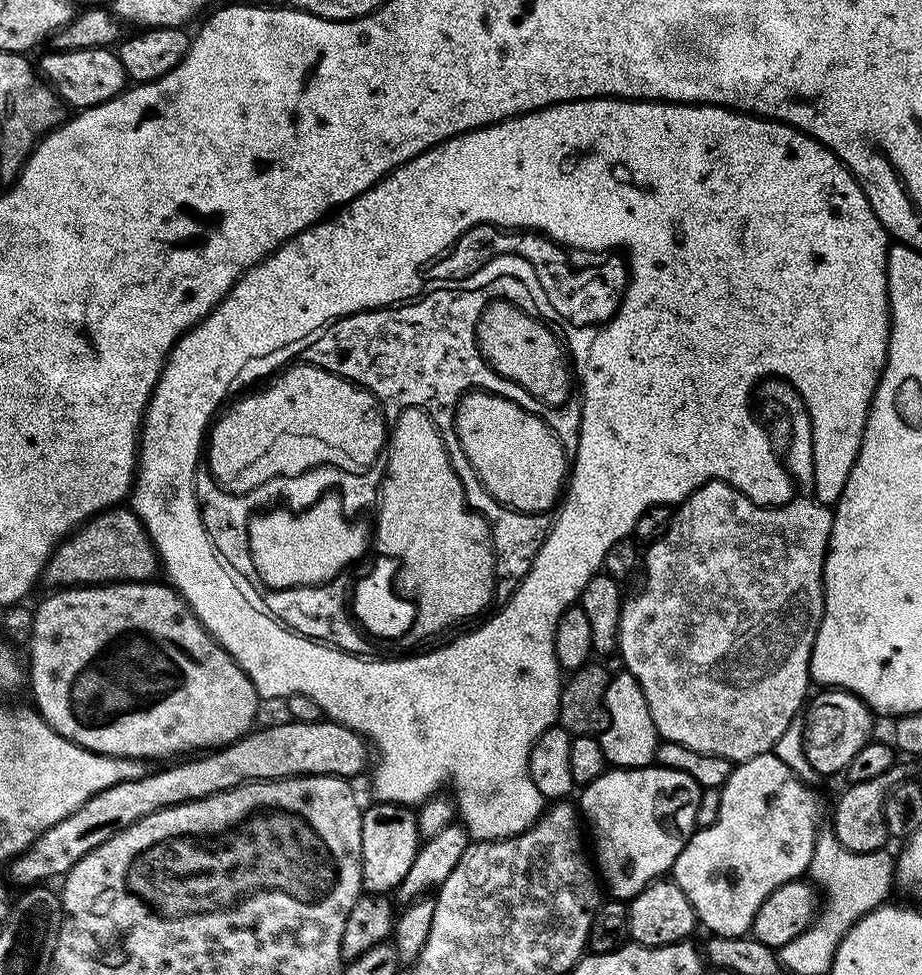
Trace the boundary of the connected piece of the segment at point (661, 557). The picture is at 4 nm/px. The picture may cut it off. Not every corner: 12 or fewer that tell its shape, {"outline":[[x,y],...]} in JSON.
{"outline":[[709,480],[624,602],[656,735],[739,762],[810,696],[833,515]]}

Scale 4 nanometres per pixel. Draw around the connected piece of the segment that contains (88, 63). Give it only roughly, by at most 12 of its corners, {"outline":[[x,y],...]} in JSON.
{"outline":[[111,47],[48,53],[38,71],[72,110],[126,88]]}

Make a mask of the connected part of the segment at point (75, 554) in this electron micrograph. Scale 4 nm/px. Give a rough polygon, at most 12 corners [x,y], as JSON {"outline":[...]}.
{"outline":[[128,506],[108,508],[53,550],[43,583],[143,584],[156,548]]}

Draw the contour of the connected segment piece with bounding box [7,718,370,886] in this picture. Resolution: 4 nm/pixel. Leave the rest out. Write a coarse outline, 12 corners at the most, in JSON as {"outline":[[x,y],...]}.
{"outline":[[257,727],[82,802],[7,865],[20,886],[175,804],[294,776],[353,778],[359,732]]}

